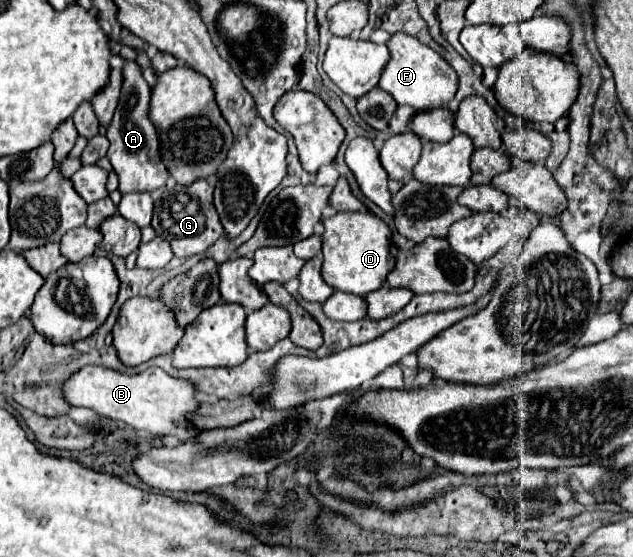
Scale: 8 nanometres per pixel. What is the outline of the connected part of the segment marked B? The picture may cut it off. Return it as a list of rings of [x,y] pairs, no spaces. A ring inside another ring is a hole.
[[[85,366],[73,372],[63,384],[63,398],[71,406],[83,406],[95,410],[99,416],[121,420],[137,432],[149,436],[177,436],[179,440],[189,440],[199,432],[187,432],[183,416],[197,408],[199,402],[193,398],[195,388],[183,378],[173,378],[161,368],[147,368],[141,374],[121,374],[105,366]]]

